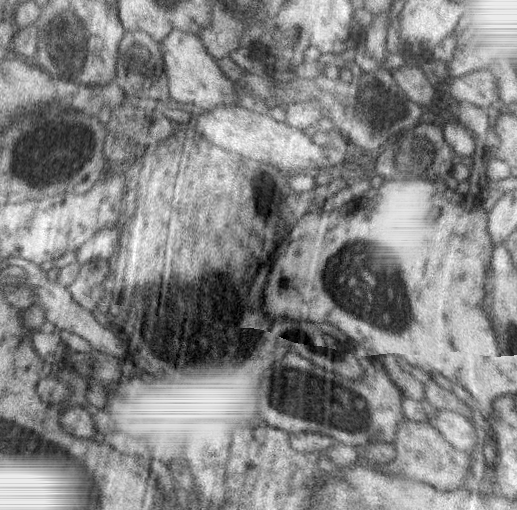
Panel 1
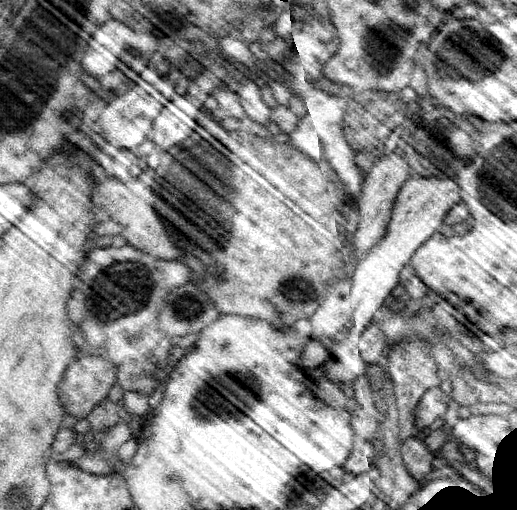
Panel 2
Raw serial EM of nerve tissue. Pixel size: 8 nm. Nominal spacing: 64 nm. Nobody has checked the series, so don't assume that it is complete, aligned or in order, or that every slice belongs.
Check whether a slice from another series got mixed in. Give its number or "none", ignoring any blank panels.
none

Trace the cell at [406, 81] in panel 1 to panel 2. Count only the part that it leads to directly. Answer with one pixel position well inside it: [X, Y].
[432, 404]

